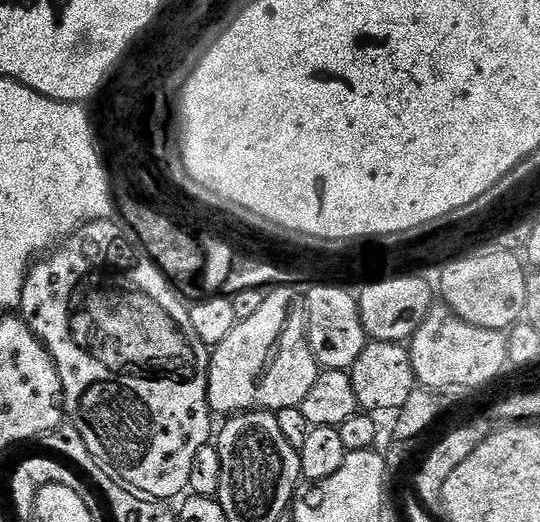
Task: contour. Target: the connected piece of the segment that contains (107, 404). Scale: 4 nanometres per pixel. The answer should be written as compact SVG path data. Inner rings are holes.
M110 218L85 223L67 236L55 250L45 254L39 261L33 262L24 282L24 293L20 298L18 311L32 333L44 342L44 348L50 353L58 369L58 377L64 390L64 409L67 418L71 426L76 428L78 438L86 441L86 449L90 449L90 453L97 460L105 459L113 467L109 468L133 492L152 501L169 501L168 499L174 498L175 495L183 496L189 490L188 482L190 469L194 466L194 456L198 454L198 449L209 446L214 435L214 427L212 431L214 412L212 406L208 404L210 348L204 344L202 337L198 337L194 329L194 321L190 321L189 304L187 302L184 304L176 296L176 291L172 288L175 286L168 276L161 271L159 265L151 259L139 242L119 222L118 224L116 222L115 218Z

